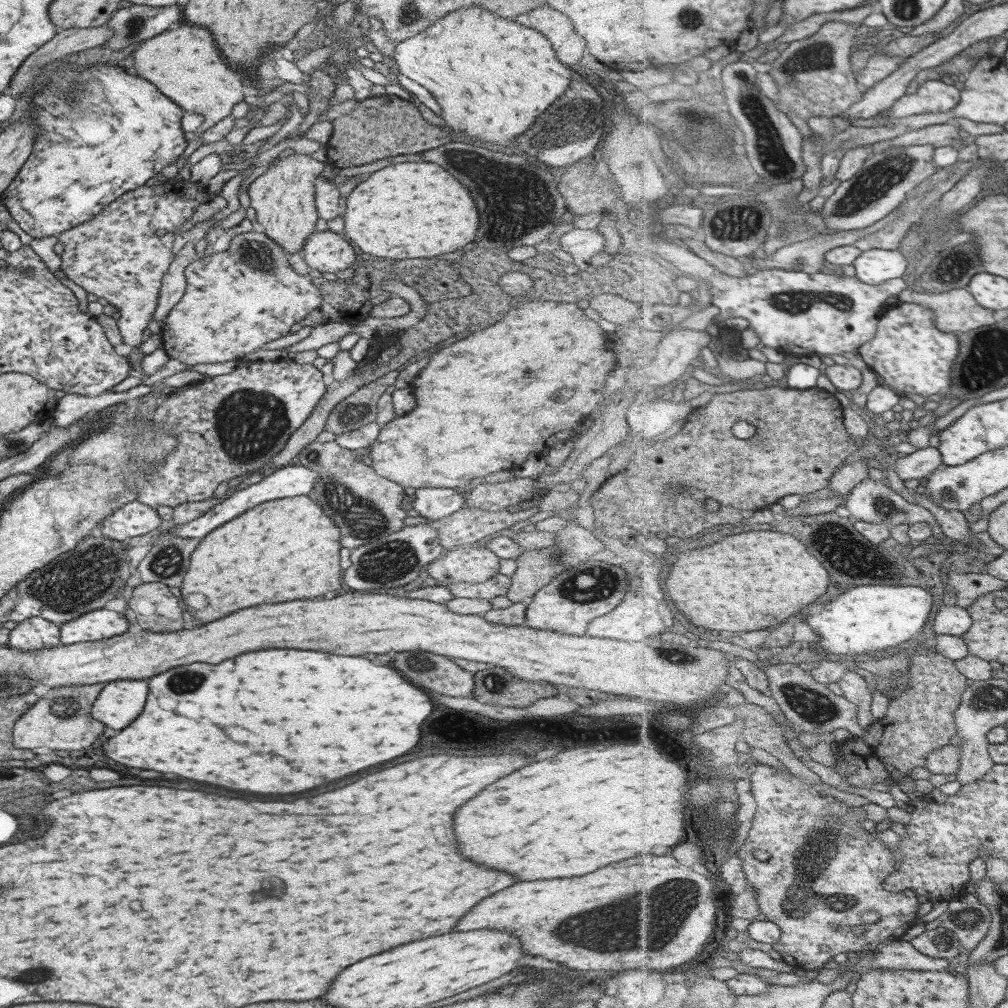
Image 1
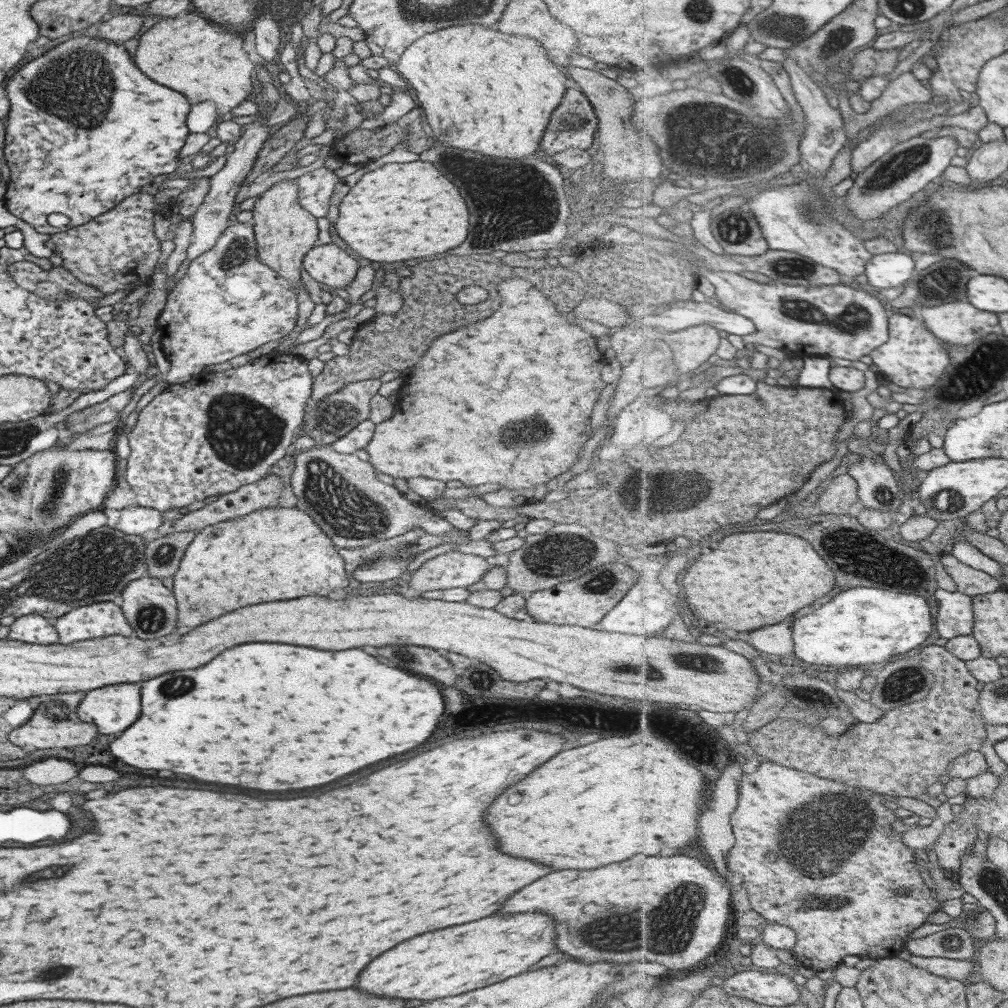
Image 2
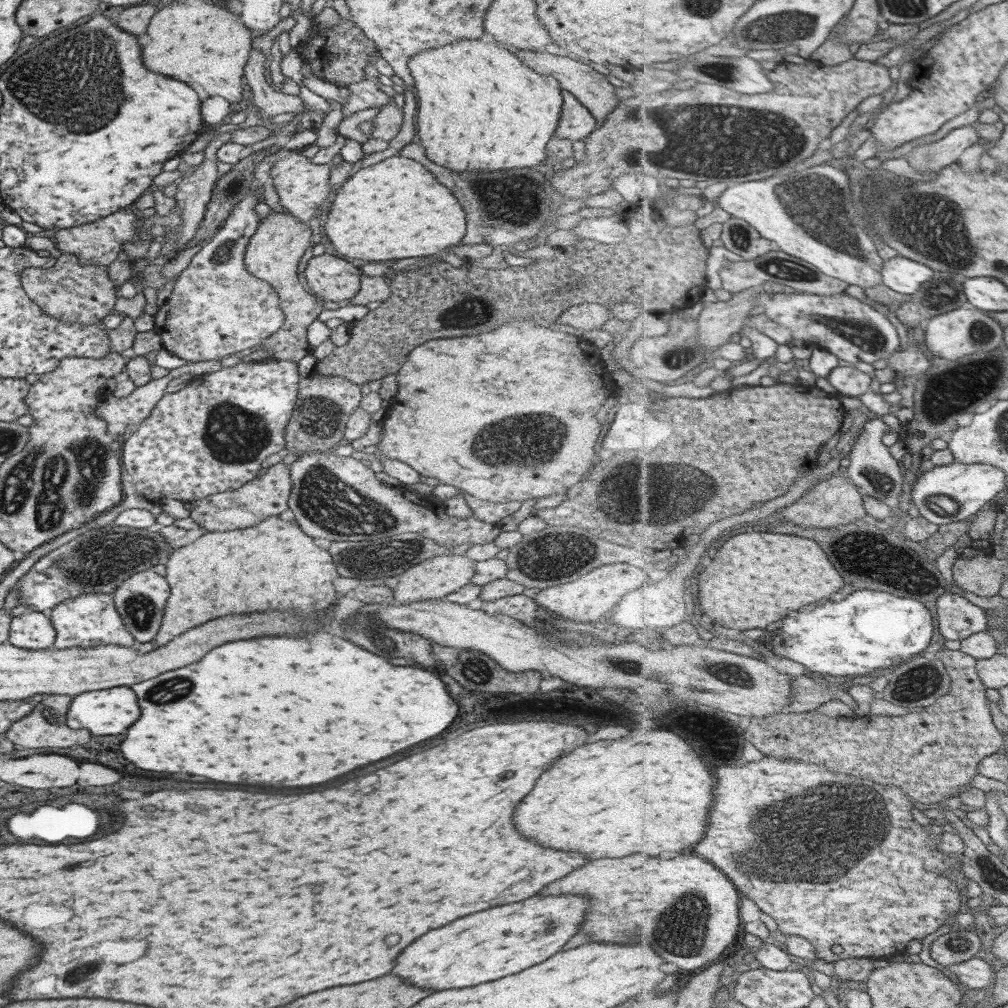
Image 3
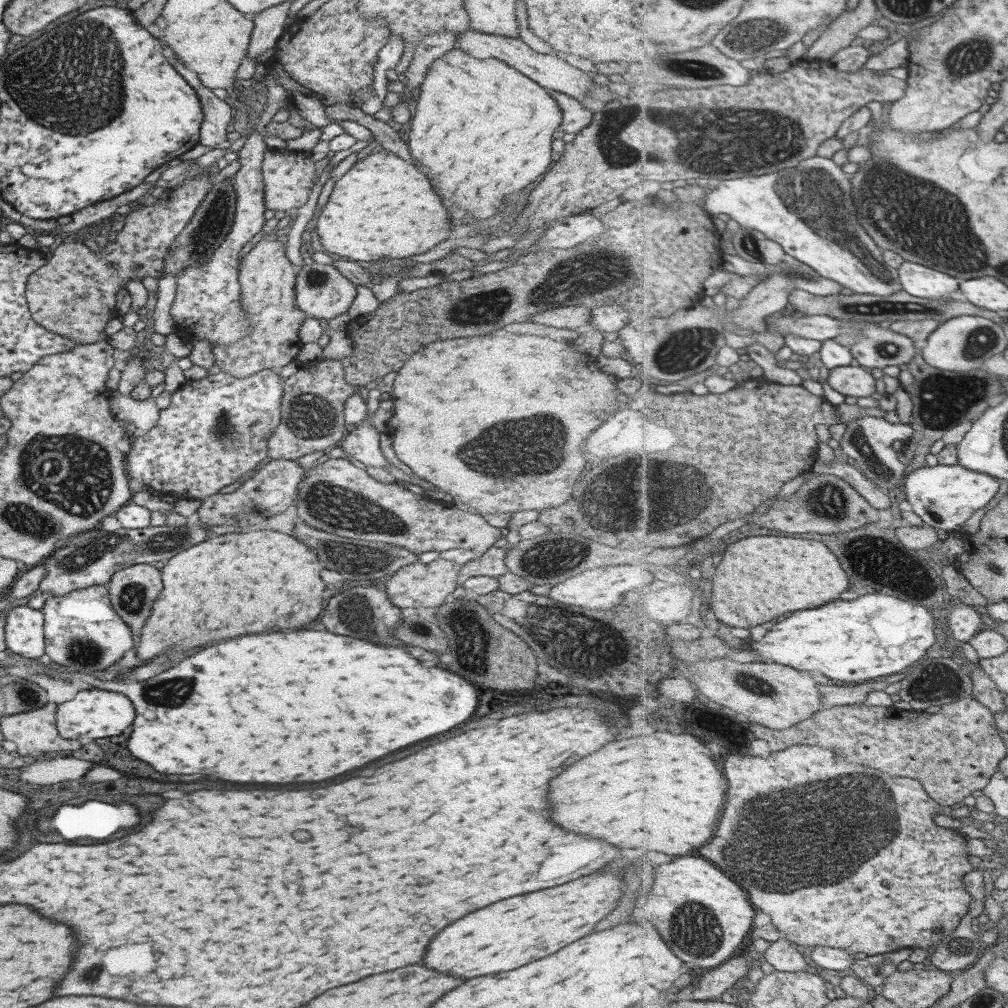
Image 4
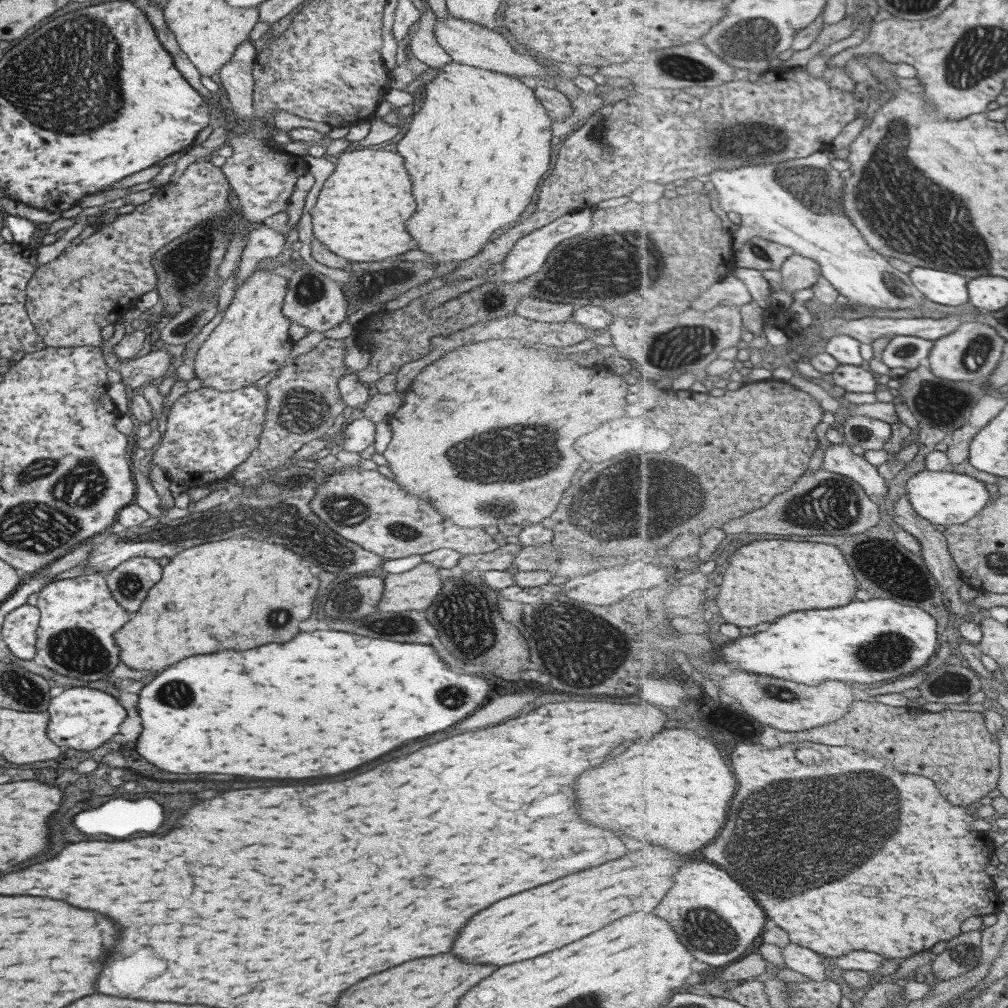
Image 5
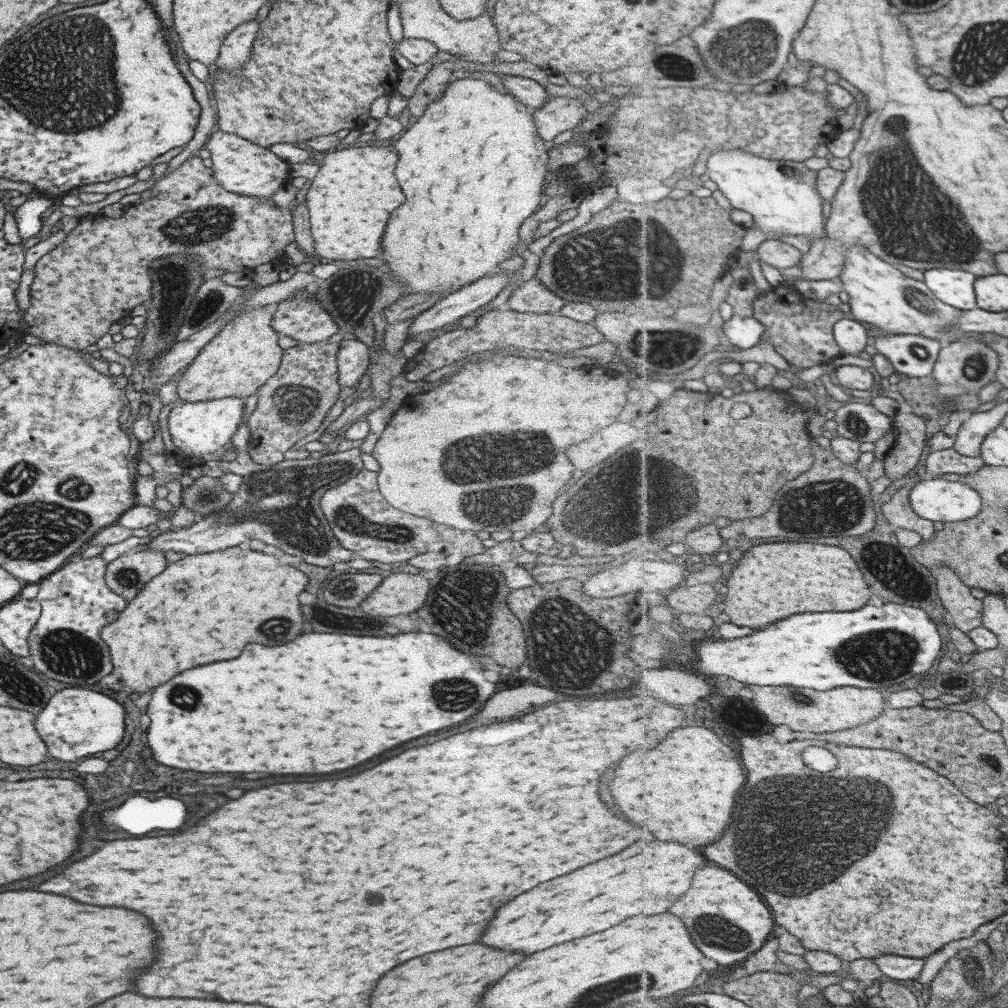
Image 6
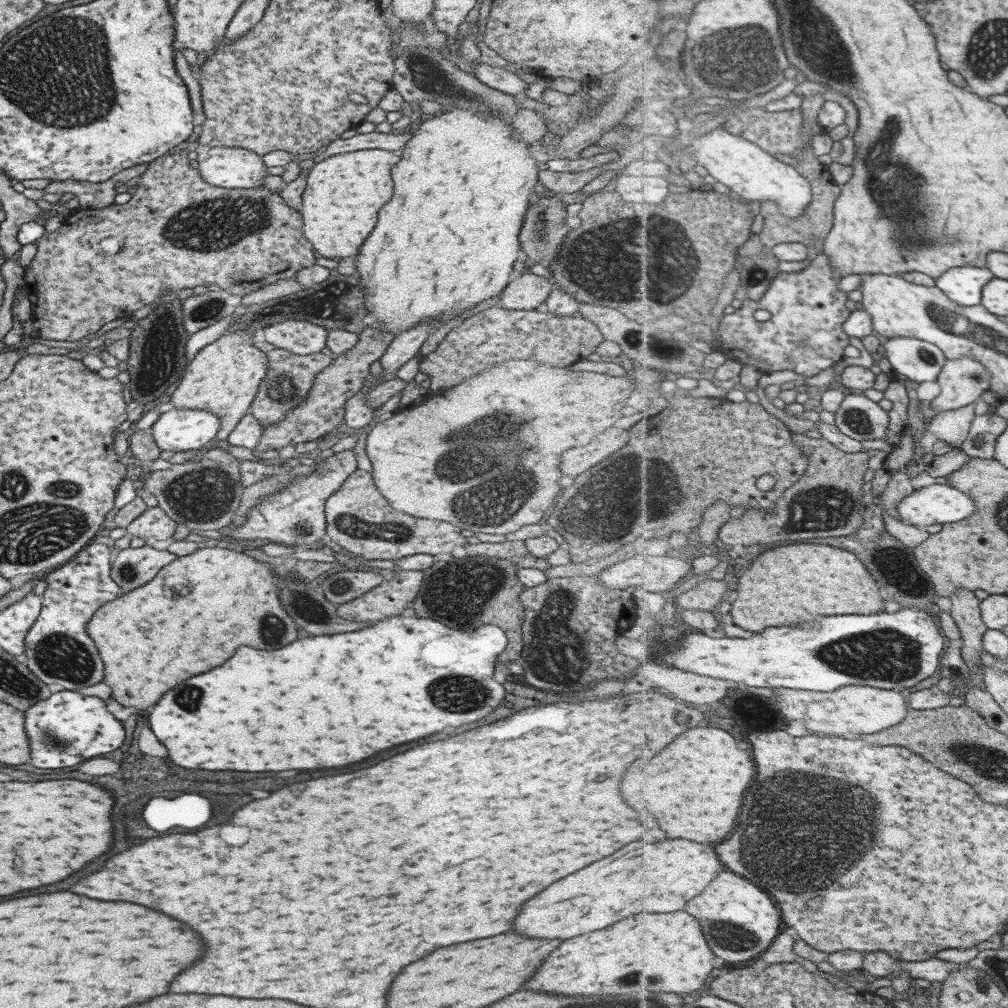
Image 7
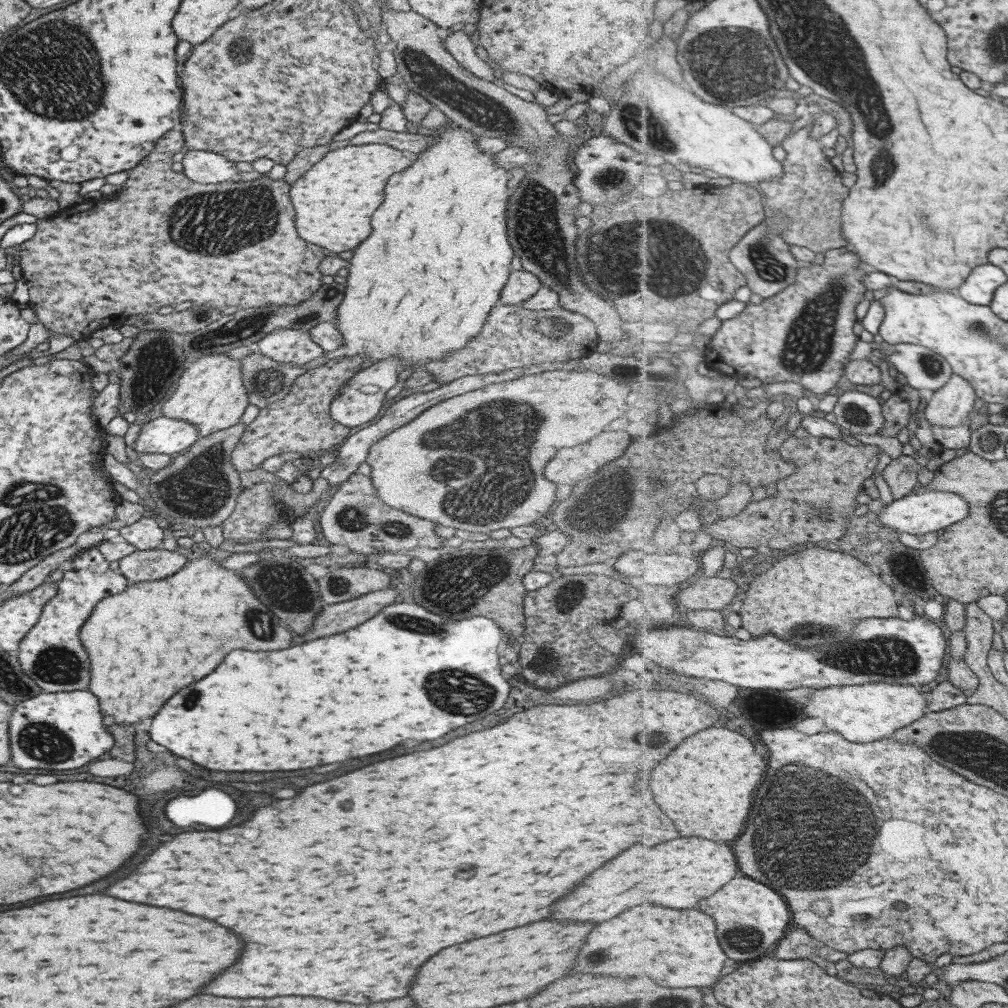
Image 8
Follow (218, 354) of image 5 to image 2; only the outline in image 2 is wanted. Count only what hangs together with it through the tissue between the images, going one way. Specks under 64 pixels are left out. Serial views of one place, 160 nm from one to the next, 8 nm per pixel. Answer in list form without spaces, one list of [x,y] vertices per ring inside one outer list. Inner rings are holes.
[[[287,179],[277,182],[259,195],[252,207],[252,231],[257,258],[293,287],[300,284],[299,268],[305,253],[317,244],[315,217],[297,200],[297,185]]]

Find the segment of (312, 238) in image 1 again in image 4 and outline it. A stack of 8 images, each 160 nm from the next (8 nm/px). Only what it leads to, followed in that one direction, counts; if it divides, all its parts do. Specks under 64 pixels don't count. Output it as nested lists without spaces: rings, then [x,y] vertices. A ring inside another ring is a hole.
[[[303,264],[297,270],[294,286],[295,306],[311,318],[331,320],[346,312],[354,299],[356,288],[331,264]]]

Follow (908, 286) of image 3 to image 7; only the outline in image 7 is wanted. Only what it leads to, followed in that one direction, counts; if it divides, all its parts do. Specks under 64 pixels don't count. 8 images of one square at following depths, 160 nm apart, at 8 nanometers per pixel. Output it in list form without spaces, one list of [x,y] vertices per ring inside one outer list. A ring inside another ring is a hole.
[[[967,265],[948,270],[936,279],[936,285],[960,305],[977,306],[982,304],[986,284],[995,277],[988,266],[983,268]]]

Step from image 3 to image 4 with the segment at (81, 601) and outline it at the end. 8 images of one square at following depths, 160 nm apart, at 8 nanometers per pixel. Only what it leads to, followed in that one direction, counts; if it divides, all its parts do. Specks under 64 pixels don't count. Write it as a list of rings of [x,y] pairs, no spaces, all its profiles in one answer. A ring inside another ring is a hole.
[[[105,584],[72,590],[61,597],[46,597],[40,611],[44,654],[66,669],[83,674],[105,670],[133,646],[132,632],[113,610]]]

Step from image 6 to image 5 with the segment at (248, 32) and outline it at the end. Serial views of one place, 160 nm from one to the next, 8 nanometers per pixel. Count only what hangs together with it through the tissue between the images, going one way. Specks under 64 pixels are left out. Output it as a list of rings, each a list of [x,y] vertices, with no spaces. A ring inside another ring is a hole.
[[[246,38],[239,48],[235,48],[233,58],[223,64],[219,71],[220,86],[223,86],[227,100],[237,117],[244,121],[252,119],[253,77],[251,65],[254,63],[256,51],[253,41]]]

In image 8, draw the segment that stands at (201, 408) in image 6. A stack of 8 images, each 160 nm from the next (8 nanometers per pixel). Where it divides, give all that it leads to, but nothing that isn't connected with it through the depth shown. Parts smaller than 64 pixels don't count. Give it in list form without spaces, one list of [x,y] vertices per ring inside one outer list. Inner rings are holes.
[[[155,418],[140,426],[130,453],[166,454],[182,452],[199,438],[197,429],[181,419]]]

